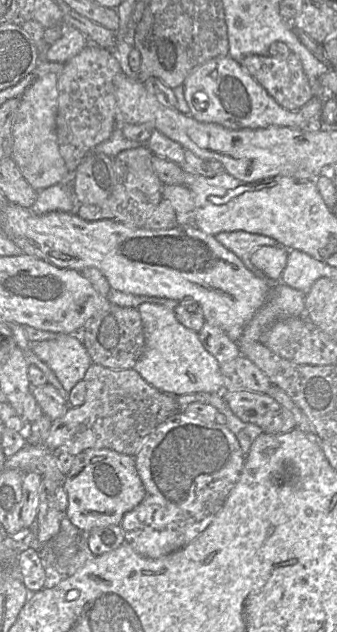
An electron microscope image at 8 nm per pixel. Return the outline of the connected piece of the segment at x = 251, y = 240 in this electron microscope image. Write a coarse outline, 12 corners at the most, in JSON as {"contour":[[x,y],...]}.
{"contour":[[245,231],[215,238],[258,277],[252,254],[264,245],[282,246],[271,237]]}

